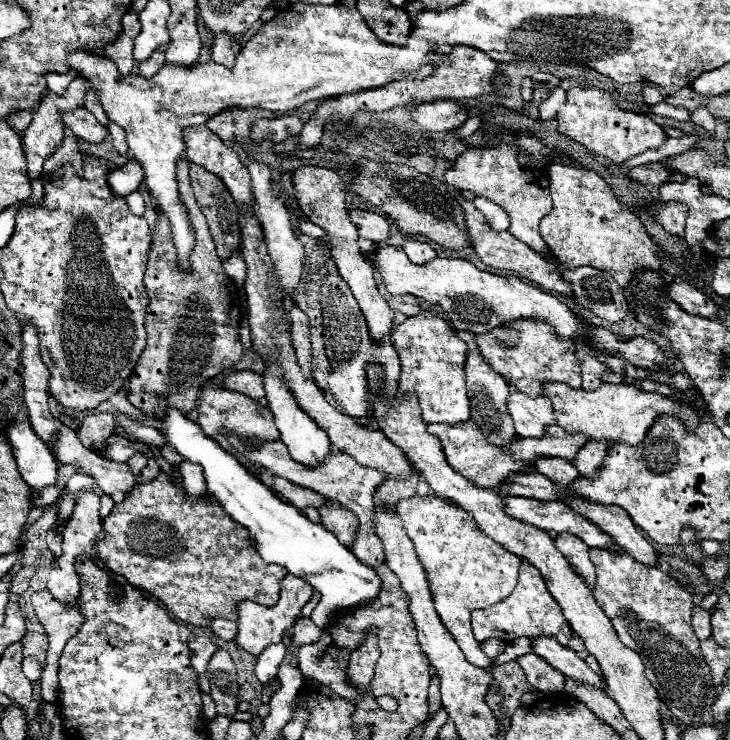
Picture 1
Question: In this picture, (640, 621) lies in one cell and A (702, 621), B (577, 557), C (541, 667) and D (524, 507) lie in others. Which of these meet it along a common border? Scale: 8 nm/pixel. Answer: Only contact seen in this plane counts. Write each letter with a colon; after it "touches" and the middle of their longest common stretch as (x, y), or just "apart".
A: touches (692, 625)
B: touches (594, 568)
C: apart
D: touches (600, 548)

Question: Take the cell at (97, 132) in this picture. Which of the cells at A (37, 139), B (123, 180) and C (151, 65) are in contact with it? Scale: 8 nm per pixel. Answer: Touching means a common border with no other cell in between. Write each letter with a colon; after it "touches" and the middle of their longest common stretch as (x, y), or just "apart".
A: touches (64, 113)
B: apart
C: apart

